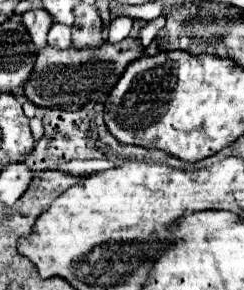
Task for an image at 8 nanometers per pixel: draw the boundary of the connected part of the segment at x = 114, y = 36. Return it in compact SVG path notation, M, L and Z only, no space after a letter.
M117 17L111 27L109 27L109 41L111 43L117 43L121 41L123 37L129 37L129 35L137 35L137 31L141 29L141 25L147 25L145 21L137 21L137 19L131 19L131 17Z

